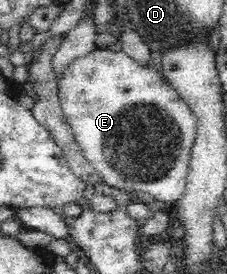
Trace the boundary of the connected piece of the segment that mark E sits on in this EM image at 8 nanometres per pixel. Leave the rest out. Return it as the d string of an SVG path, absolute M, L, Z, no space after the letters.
M96 48L83 57L76 57L72 62L68 62L68 66L63 70L59 80L57 97L61 104L63 115L67 118L68 124L71 126L71 133L75 136L77 143L80 145L81 152L85 156L85 160L95 169L95 172L103 178L103 182L113 186L114 188L133 193L142 190L150 196L154 196L158 206L168 206L184 194L187 185L187 174L189 162L191 159L191 150L195 141L196 118L189 110L186 101L178 94L178 91L166 81L163 75L160 75L152 65L151 61L138 62L136 58L130 57L124 50L112 51L111 49Z

